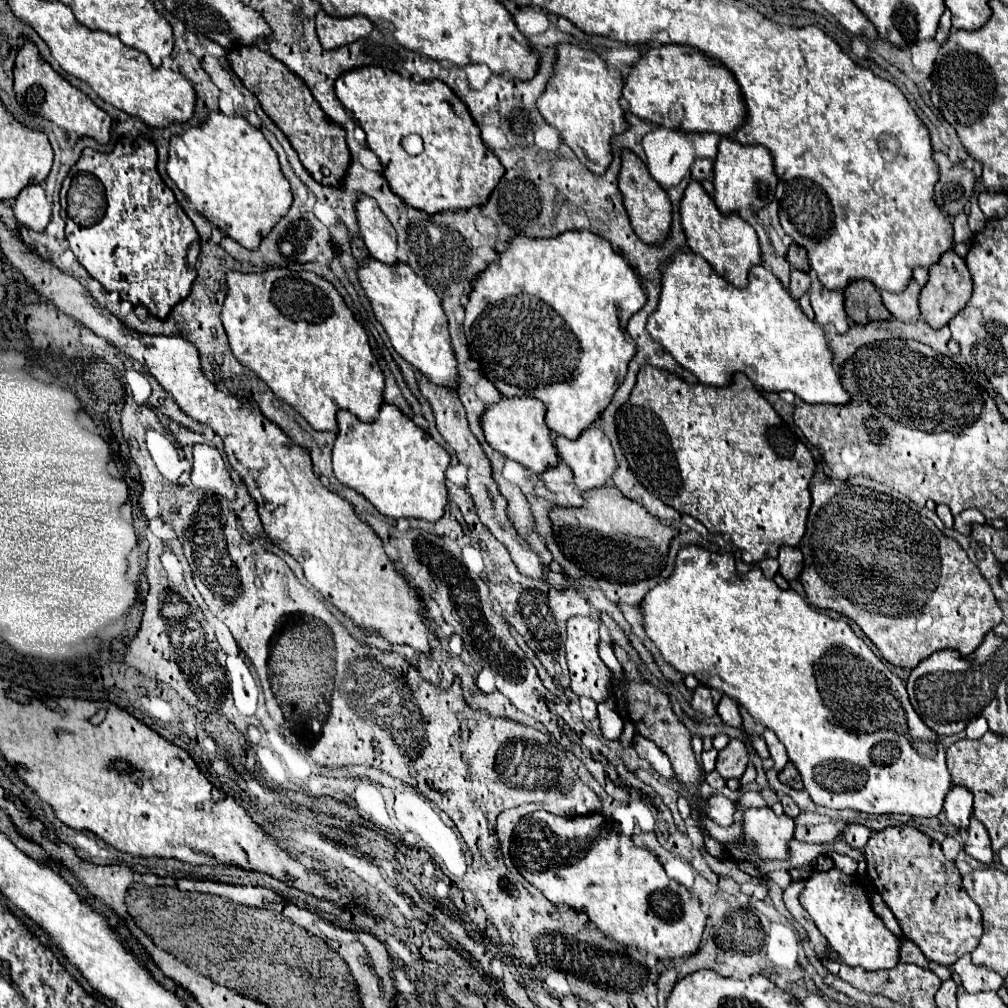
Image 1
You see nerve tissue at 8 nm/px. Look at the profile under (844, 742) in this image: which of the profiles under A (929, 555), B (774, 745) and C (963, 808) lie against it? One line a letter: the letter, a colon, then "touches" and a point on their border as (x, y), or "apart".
A: touches (814, 606)
B: touches (779, 741)
C: touches (945, 796)

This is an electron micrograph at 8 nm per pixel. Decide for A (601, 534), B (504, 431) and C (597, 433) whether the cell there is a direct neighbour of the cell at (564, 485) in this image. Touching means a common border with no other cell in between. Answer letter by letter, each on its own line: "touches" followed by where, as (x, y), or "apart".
A: touches (577, 506)
B: touches (548, 467)
C: touches (572, 476)

